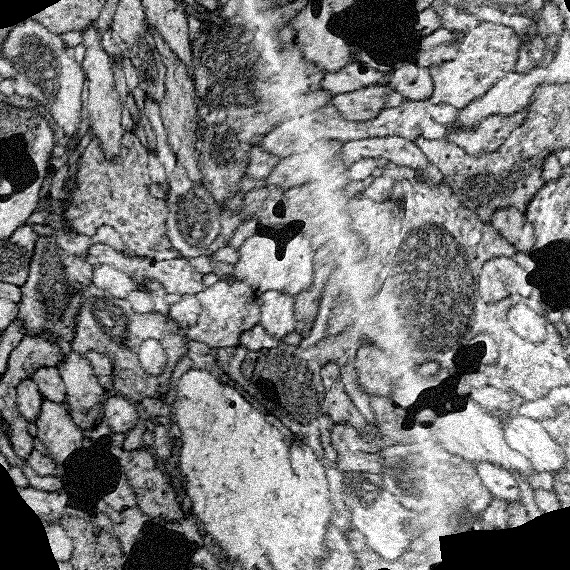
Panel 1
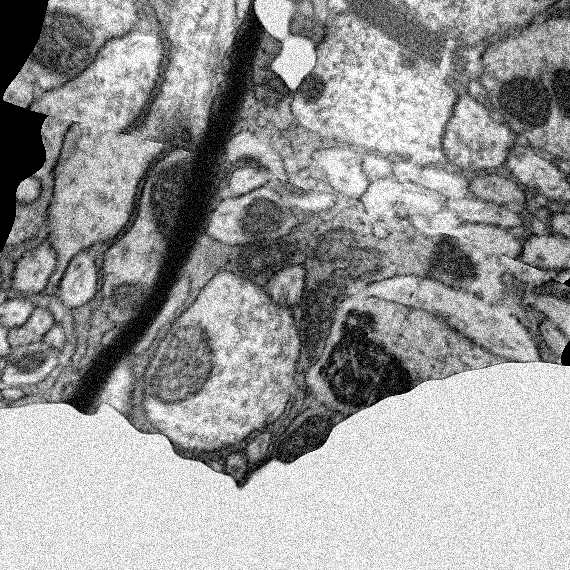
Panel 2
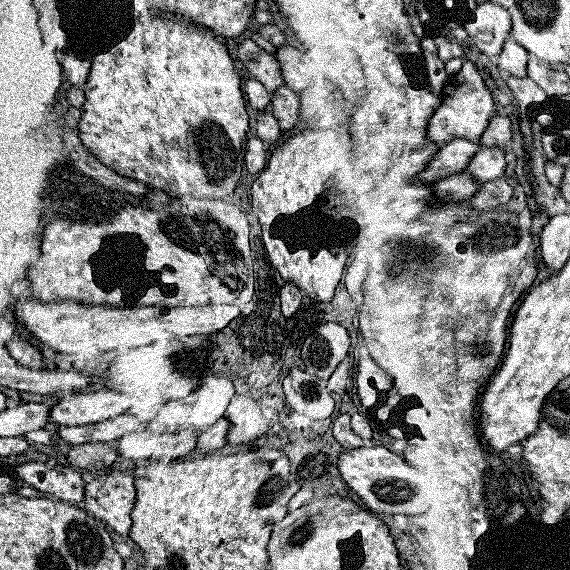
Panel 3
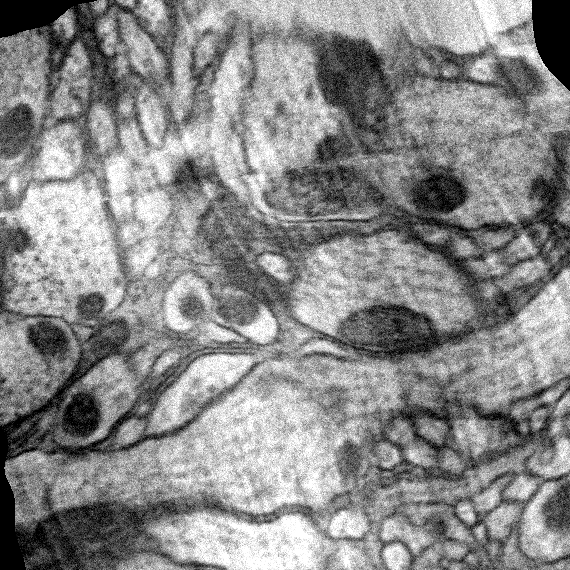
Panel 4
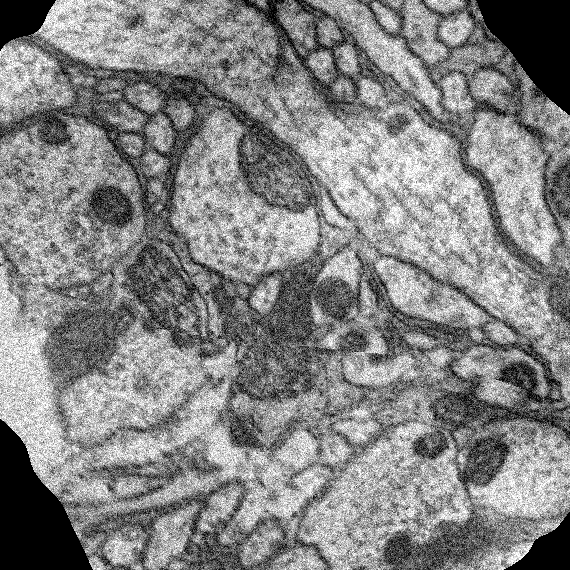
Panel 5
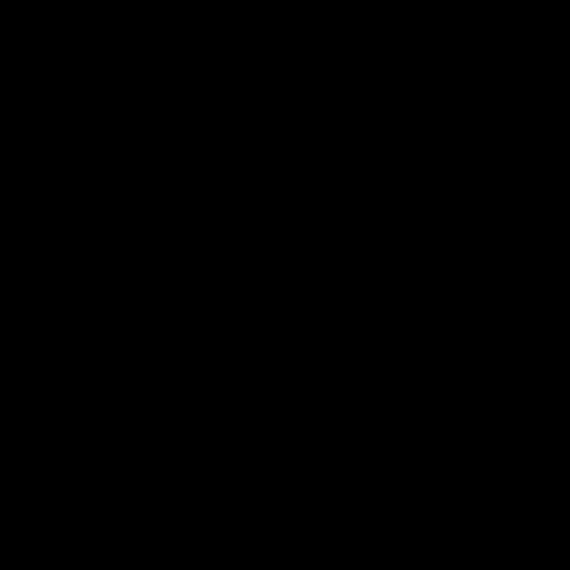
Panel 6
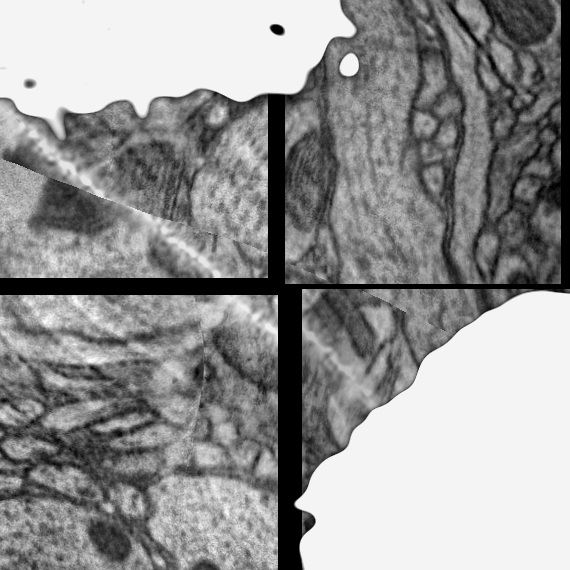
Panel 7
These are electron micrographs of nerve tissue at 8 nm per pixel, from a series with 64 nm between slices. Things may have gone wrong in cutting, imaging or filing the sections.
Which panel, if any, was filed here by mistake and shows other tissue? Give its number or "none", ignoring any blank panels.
1

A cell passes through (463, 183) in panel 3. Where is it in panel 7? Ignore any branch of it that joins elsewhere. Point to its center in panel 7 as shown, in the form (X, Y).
(431, 153)

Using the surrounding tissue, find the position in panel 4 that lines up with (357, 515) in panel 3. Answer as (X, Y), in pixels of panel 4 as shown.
(57, 379)

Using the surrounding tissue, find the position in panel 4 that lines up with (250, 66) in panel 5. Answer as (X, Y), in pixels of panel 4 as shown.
(479, 368)

